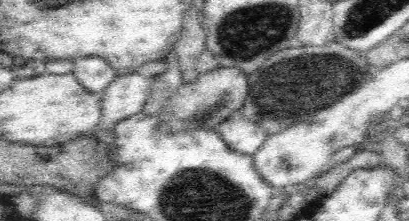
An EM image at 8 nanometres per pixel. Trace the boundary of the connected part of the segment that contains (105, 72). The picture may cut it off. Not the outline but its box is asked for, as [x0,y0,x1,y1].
[73,57,119,93]

